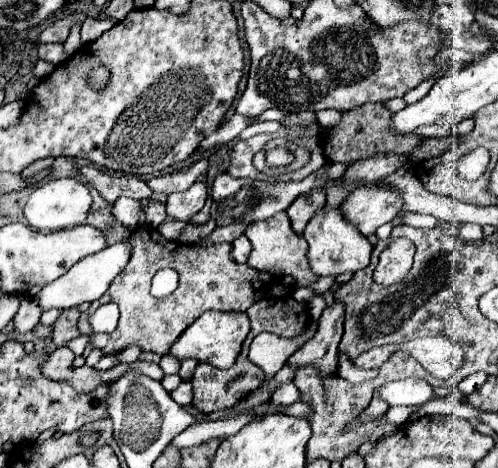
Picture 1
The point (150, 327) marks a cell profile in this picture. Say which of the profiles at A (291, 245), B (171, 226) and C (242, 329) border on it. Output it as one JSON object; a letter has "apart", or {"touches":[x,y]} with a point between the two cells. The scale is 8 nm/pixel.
{"A":{"touches":[252,267]},"B":{"touches":[166,237]},"C":{"touches":[198,317]}}

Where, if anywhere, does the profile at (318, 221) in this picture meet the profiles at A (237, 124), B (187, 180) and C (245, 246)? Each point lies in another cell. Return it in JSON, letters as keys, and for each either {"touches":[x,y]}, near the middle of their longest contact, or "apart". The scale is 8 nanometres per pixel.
{"A":"apart","B":"apart","C":"apart"}

